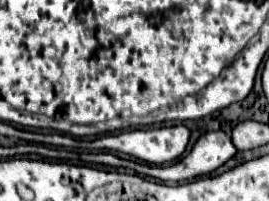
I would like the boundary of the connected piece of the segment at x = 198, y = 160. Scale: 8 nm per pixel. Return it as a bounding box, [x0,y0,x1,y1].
[80,131,236,181]

